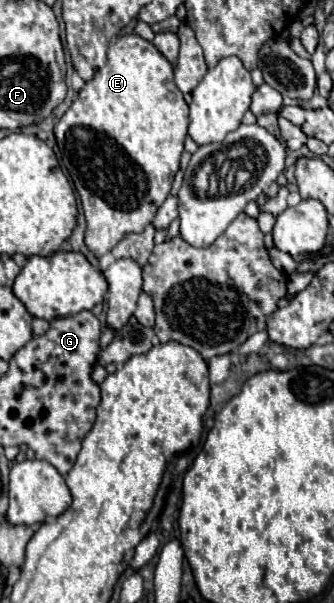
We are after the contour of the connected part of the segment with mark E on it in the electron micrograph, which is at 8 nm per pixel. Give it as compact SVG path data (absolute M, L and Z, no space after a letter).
M120 35L108 49L108 61L82 87L76 101L56 123L54 133L62 163L82 199L86 215L86 245L96 255L108 253L126 233L140 233L150 225L158 207L166 201L172 177L178 171L188 129L188 105L174 83L168 59L140 35Z

